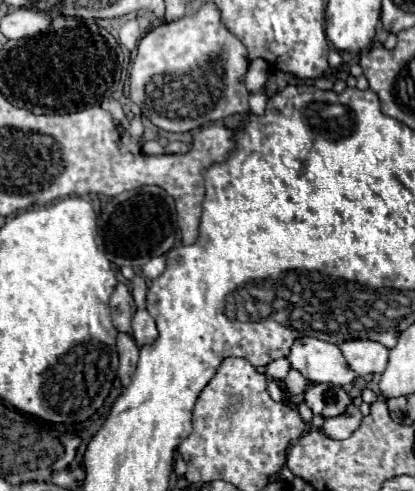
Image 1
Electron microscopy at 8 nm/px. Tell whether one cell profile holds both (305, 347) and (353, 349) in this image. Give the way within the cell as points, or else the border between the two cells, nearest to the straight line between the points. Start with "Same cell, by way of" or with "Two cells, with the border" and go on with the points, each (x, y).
Two cells, with the border (339, 345), (340, 350), (342, 351), (344, 358), (346, 359), (346, 362), (350, 365), (350, 368), (352, 368), (352, 370), (356, 372), (358, 378)

